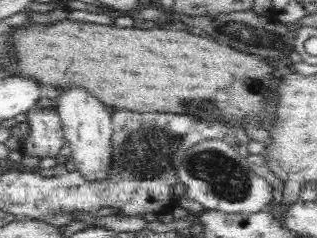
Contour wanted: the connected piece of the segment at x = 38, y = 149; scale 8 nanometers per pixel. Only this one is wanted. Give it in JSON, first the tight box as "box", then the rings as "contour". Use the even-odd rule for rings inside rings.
{"box":[19,107,66,158],"contour":[[[34,107],[27,114],[27,122],[30,126],[30,134],[22,144],[24,147],[19,151],[19,155],[28,154],[31,156],[39,156],[41,158],[54,158],[59,155],[62,146],[66,144],[66,138],[62,128],[60,115],[54,107]]]}

